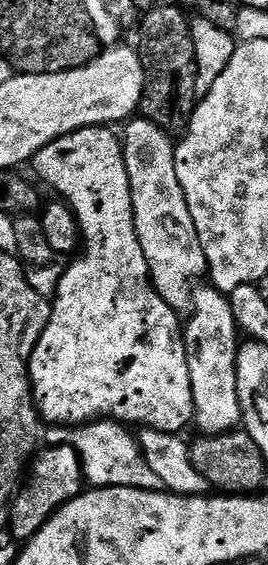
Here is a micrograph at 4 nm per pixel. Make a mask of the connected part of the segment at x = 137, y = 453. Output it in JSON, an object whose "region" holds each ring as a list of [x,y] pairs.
{"region":[[[99,419],[83,424],[81,427],[51,426],[47,430],[47,433],[46,430],[44,433],[46,445],[71,445],[78,452],[78,457],[82,461],[82,476],[93,488],[107,489],[115,485],[116,487],[132,487],[133,489],[162,489],[156,471],[152,471],[152,467],[148,467],[148,463],[142,457],[142,451],[138,448],[135,434],[125,424],[113,419]]]}

